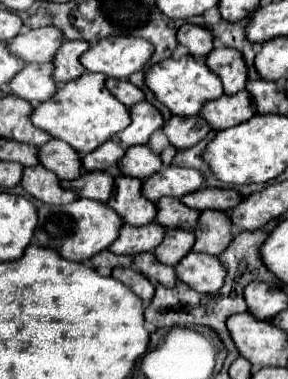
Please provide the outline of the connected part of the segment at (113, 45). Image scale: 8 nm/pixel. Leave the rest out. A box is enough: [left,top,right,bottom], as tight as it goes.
[80,36,154,78]

